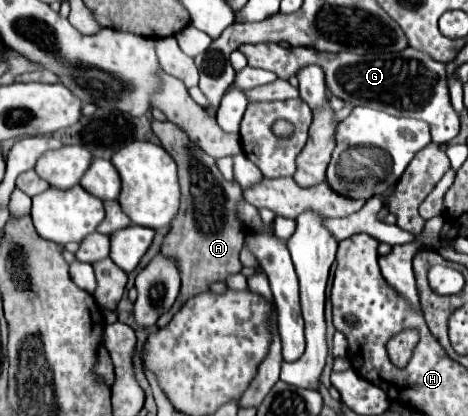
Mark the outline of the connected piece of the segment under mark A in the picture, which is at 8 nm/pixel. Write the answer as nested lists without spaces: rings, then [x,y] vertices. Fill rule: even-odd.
[[[153,121],[153,133],[159,137],[163,149],[177,163],[177,177],[179,177],[179,187],[181,187],[181,207],[179,207],[179,213],[171,221],[171,229],[165,235],[163,245],[161,245],[163,255],[177,257],[177,263],[179,263],[179,269],[181,269],[181,291],[179,291],[179,297],[177,297],[175,305],[171,307],[173,313],[177,313],[177,309],[187,299],[191,299],[193,295],[197,295],[201,291],[207,291],[211,283],[225,281],[227,275],[241,271],[239,251],[241,251],[243,239],[245,239],[245,225],[241,223],[241,219],[237,215],[237,205],[241,203],[241,187],[235,181],[225,181],[221,171],[215,165],[215,159],[209,157],[205,151],[201,151],[197,145],[193,145],[189,141],[189,137],[177,125]]]

